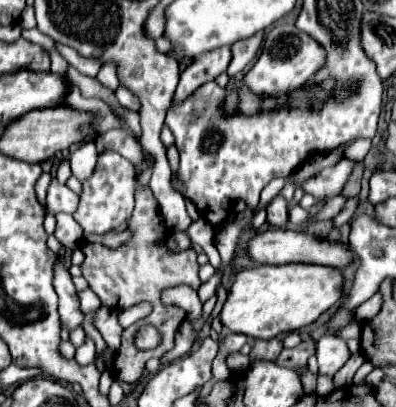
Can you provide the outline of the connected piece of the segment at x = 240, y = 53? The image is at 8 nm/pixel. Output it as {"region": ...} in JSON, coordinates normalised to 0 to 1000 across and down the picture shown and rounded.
{"region":[[[667,79],[662,84],[641,84],[641,93],[621,93],[611,103],[591,103],[591,113],[581,113],[586,152],[581,152],[576,172],[571,172],[576,187],[606,182],[641,147],[641,138],[652,133],[652,123],[662,113],[662,98],[667,98]]]}

